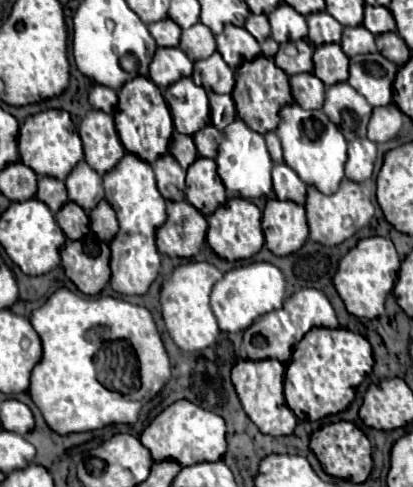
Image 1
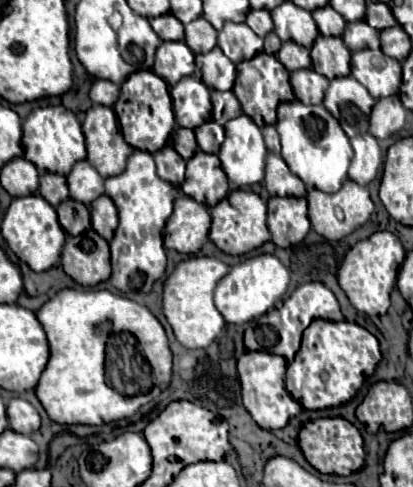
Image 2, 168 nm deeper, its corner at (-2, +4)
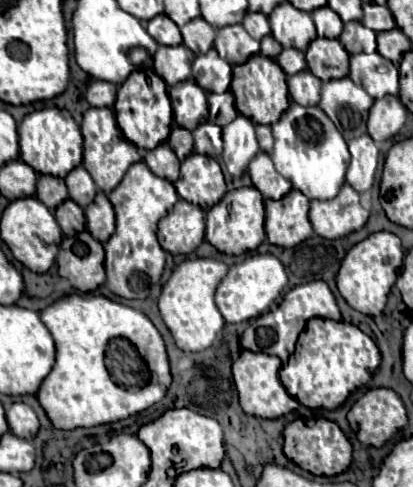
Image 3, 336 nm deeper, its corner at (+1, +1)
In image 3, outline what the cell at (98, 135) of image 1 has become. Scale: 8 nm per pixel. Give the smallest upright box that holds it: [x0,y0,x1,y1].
[82,107,142,195]

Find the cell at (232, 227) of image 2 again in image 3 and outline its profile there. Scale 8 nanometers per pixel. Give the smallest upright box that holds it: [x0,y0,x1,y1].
[206,187,264,255]

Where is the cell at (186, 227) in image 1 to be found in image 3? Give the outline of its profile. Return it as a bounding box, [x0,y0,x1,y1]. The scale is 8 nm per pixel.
[158,199,206,255]

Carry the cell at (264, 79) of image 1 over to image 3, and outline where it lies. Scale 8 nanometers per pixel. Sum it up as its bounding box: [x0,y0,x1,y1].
[230,55,290,125]

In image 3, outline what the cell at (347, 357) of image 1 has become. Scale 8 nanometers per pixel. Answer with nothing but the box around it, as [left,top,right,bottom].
[280,319,380,409]

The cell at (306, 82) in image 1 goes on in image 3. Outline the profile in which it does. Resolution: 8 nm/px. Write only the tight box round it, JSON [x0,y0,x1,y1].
[288,71,322,105]

